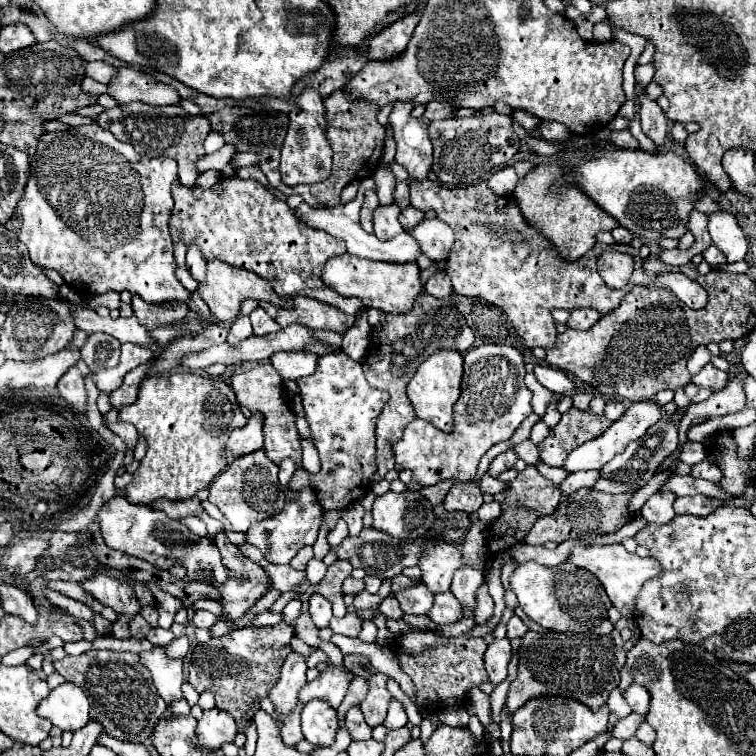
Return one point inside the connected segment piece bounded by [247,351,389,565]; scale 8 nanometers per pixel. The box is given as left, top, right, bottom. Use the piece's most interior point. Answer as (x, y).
(341, 407)

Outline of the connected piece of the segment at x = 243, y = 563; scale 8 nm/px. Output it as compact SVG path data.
M227 529L215 535L215 543L225 559L225 565L233 571L233 579L229 579L225 587L219 587L223 597L223 619L239 619L273 587L273 583L263 567L243 557L241 549L229 541Z

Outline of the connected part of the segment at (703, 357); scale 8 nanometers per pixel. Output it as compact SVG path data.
M697 347L695 353L691 355L691 359L687 361L687 369L689 369L691 375L695 375L695 373L701 371L709 361L711 361L711 353L709 353L709 349L707 349L707 347Z

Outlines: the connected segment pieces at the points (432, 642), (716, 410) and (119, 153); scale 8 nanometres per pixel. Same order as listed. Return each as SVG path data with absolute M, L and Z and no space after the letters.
M407 629L401 637L395 639L393 653L403 673L407 673L415 685L415 703L427 709L443 709L461 705L473 687L489 681L483 667L485 649L485 639L471 637L469 633L461 633L457 637L443 637L435 631Z
M739 367L737 375L729 381L729 385L723 391L717 391L707 401L691 405L691 407L685 409L685 417L679 421L679 435L683 435L679 445L683 445L687 441L685 433L691 427L691 421L695 417L713 417L713 415L739 413L739 411L749 407L747 401L745 401L745 391L743 391L743 379L745 377L747 377L745 367Z
M95 123L51 131L39 137L37 151L31 157L29 181L5 229L13 231L19 241L27 245L35 265L55 269L75 291L129 291L143 297L147 303L179 301L189 305L191 295L175 277L177 265L169 233L169 219L173 213L171 187L177 179L177 163L173 159L141 157L129 143L117 141Z

